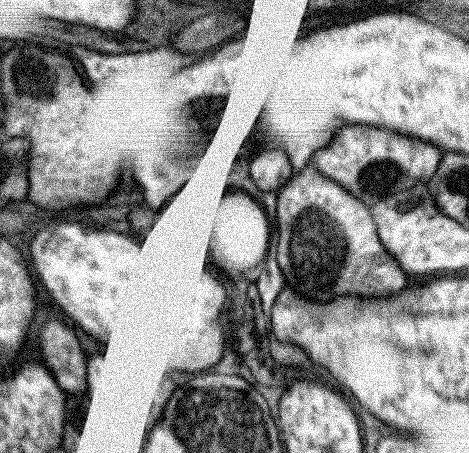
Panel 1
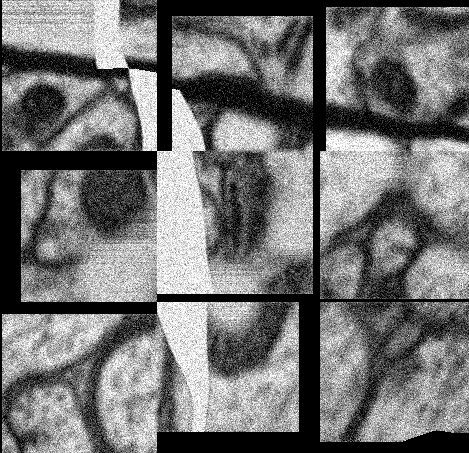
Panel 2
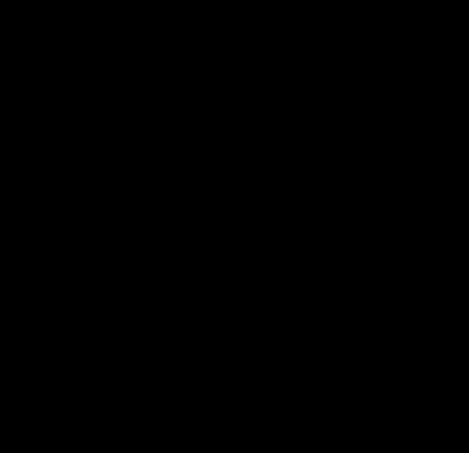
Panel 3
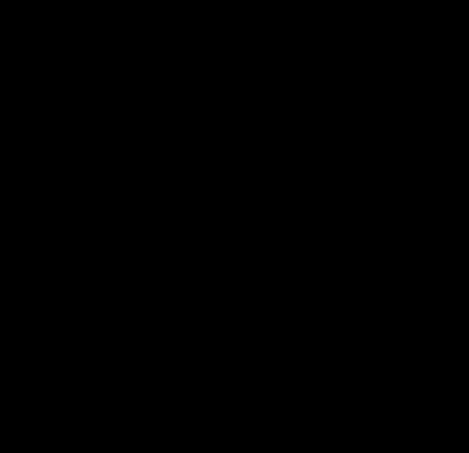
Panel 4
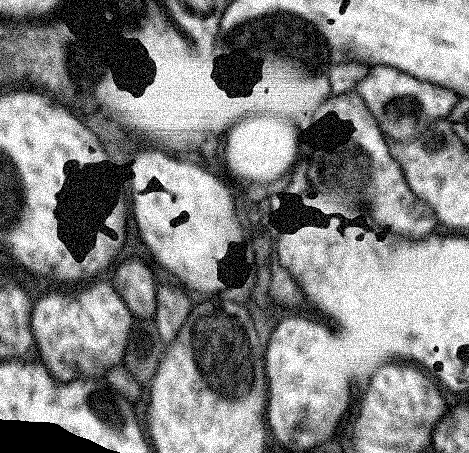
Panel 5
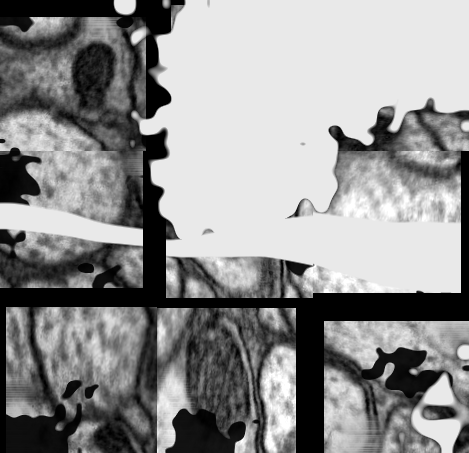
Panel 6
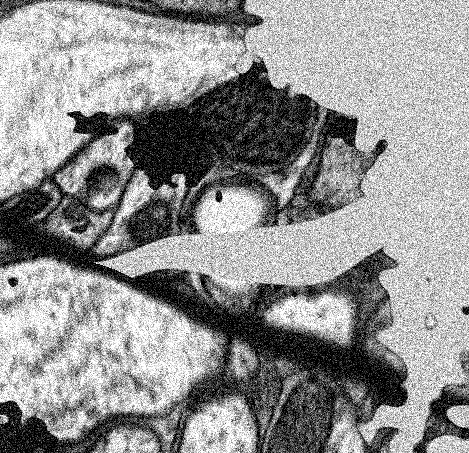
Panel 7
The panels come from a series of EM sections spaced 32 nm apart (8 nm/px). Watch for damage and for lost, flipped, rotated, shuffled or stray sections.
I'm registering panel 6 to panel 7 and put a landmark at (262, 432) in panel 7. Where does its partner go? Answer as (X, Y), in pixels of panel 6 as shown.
(256, 374)

